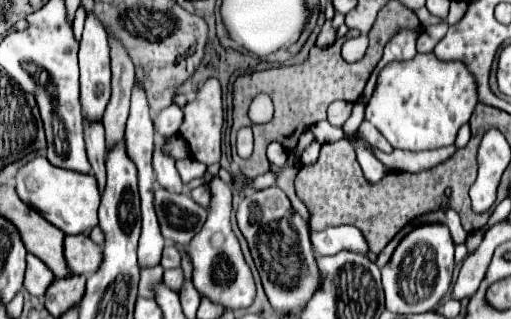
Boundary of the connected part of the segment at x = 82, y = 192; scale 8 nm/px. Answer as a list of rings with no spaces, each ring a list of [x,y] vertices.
[[[37,157],[21,167],[21,171],[17,173],[17,195],[23,203],[37,209],[49,223],[53,223],[67,235],[89,233],[93,227],[99,225],[99,189],[95,175],[53,167],[45,157]]]

